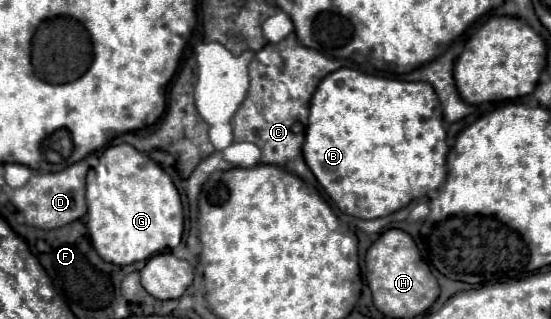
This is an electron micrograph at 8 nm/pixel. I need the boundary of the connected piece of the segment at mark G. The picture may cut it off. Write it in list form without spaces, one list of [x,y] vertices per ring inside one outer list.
[[[127,143],[107,147],[99,165],[87,173],[87,207],[91,243],[109,263],[131,265],[181,243],[183,205],[171,177]]]

